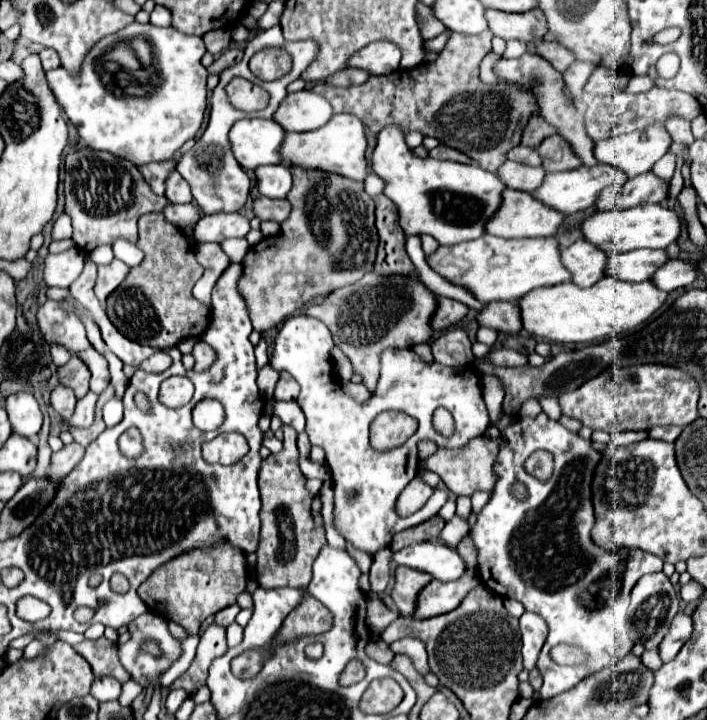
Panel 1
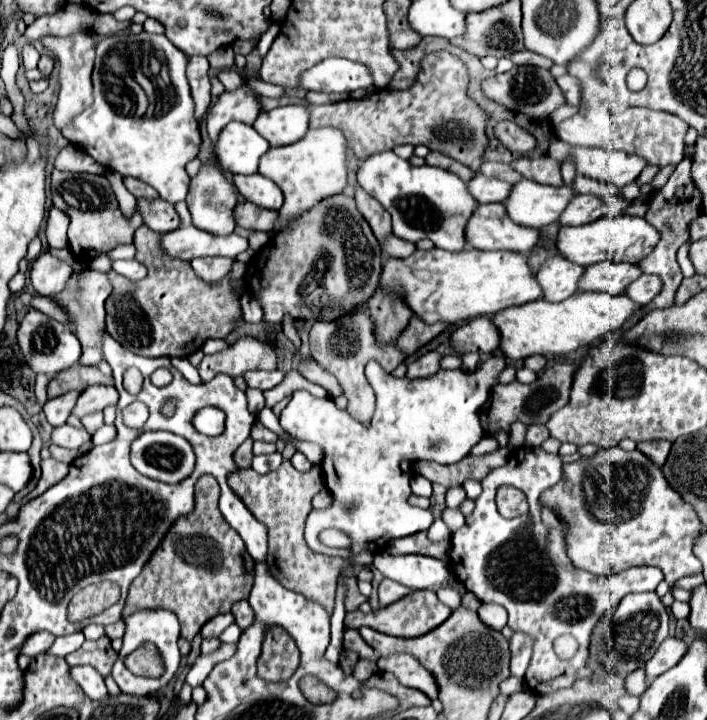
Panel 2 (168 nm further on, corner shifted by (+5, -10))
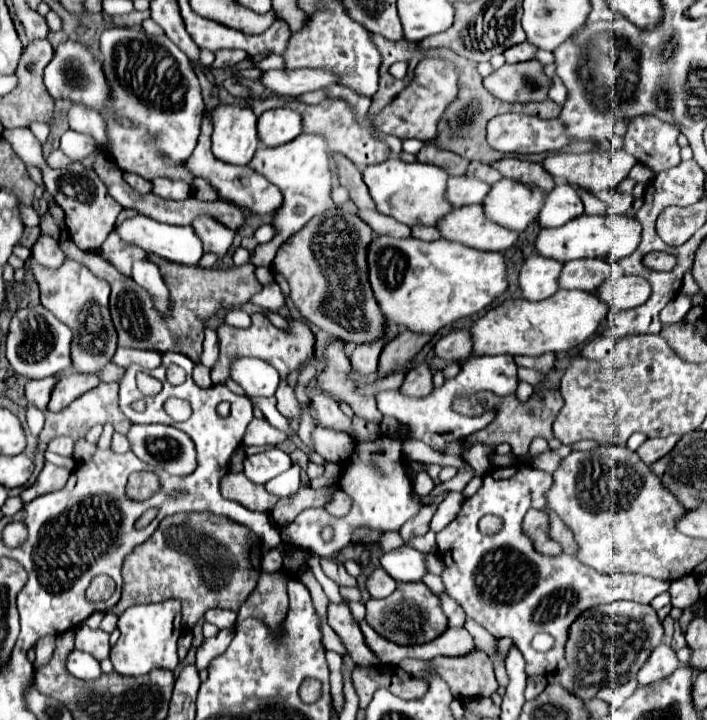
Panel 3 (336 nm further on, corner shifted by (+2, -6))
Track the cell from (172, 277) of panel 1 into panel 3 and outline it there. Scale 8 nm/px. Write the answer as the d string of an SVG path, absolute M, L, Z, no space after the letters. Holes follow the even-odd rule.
M72 240L60 242L64 254L94 272L94 276L106 280L112 288L110 294L110 312L112 322L118 332L118 346L126 348L142 348L142 350L156 350L156 352L180 352L188 356L192 362L200 362L202 354L202 340L204 340L204 318L212 316L216 310L234 308L238 304L248 302L254 294L262 290L262 284L254 276L254 264L234 266L232 270L206 270L200 266L182 266L164 260L164 282L170 290L172 300L172 318L162 320L160 314L154 310L152 300L144 288L134 284L134 280L122 276L110 262L102 260L96 254L82 252L74 246Z

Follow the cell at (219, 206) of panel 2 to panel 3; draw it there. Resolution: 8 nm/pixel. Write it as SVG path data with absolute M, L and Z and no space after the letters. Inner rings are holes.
M198 216L192 222L192 228L196 232L196 236L202 240L204 252L214 252L218 258L222 258L234 238L234 232L222 224L218 224L216 220L208 218L208 216Z

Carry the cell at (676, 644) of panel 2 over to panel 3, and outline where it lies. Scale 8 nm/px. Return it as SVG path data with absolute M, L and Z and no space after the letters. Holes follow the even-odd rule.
M660 644L650 654L650 660L646 660L646 664L642 666L642 672L638 672L636 680L640 686L654 684L654 682L660 682L666 676L670 676L678 666L680 666L680 662L676 658L676 652L670 646Z

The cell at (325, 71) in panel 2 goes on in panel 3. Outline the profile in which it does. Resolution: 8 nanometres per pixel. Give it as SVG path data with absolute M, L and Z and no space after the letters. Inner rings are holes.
M268 70L262 72L260 84L272 90L276 96L300 96L310 90L322 90L330 84L336 84L338 78L326 70Z

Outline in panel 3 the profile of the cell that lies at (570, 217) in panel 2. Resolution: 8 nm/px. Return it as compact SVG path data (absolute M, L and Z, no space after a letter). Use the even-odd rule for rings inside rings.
M560 184L560 186L554 186L554 190L546 194L542 212L538 212L536 222L542 228L556 228L580 214L584 214L584 204L578 192L566 184Z

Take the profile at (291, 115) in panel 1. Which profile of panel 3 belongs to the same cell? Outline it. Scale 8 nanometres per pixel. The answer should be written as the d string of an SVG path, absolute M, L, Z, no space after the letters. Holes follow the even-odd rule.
M290 108L266 110L258 118L258 138L264 146L274 148L294 140L302 132L302 118Z

